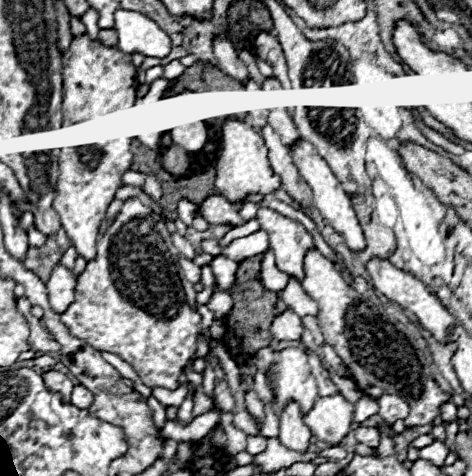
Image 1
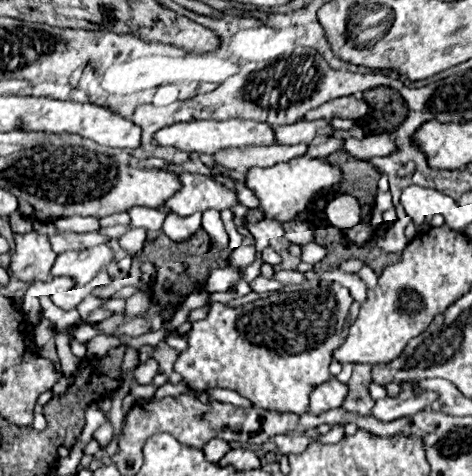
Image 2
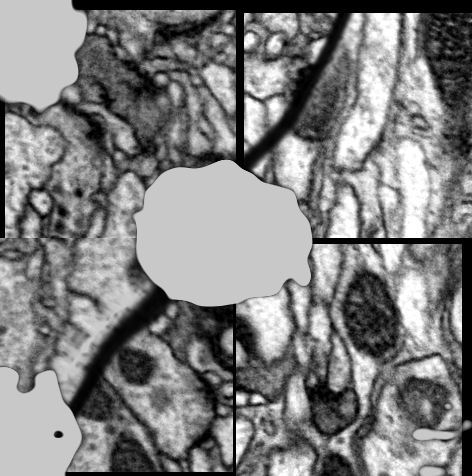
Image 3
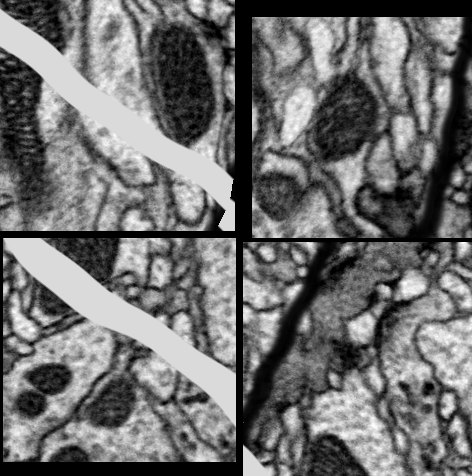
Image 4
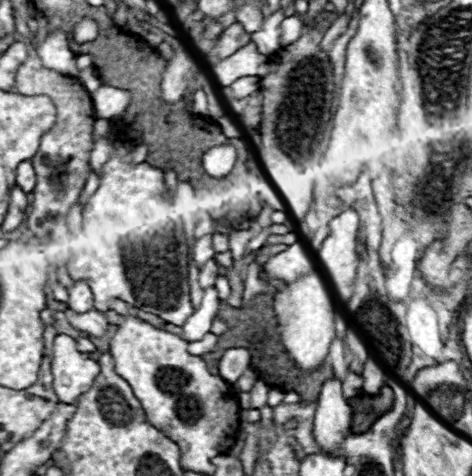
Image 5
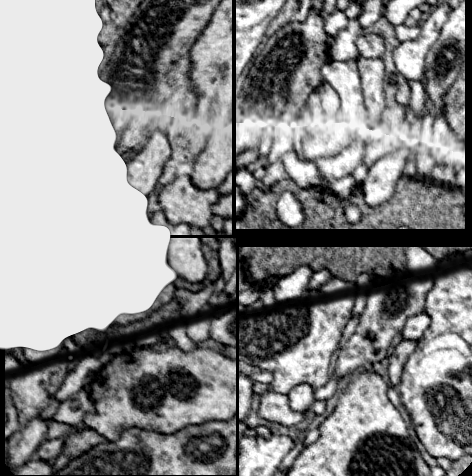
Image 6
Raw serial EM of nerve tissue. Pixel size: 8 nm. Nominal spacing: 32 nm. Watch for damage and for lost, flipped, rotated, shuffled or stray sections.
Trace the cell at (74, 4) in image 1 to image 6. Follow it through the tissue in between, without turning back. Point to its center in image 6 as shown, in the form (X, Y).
(48, 451)

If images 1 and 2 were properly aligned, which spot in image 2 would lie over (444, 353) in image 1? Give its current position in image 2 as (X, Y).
(20, 129)

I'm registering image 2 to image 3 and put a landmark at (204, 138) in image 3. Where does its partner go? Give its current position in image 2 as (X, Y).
(130, 300)

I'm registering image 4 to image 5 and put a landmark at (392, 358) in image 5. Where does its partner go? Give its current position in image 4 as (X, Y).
(327, 142)

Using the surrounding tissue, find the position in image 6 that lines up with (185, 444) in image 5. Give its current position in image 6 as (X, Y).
(127, 421)

